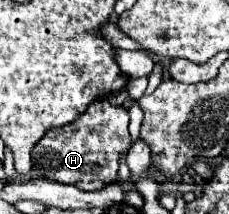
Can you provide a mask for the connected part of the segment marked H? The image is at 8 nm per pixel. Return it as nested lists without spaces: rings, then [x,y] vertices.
[[[93,101],[73,123],[67,123],[67,127],[49,129],[37,141],[31,151],[33,169],[45,179],[69,183],[83,191],[103,189],[117,181],[119,159],[131,145],[127,125],[129,113],[125,107],[117,107],[107,101]]]

